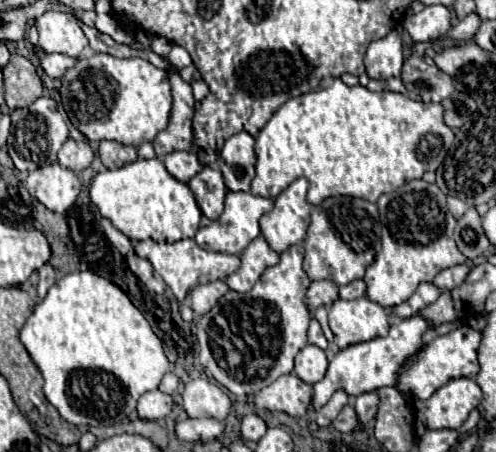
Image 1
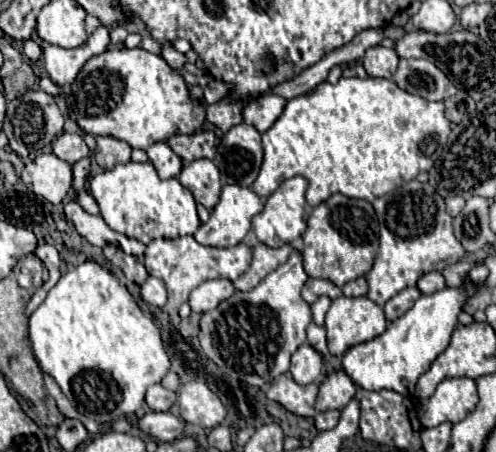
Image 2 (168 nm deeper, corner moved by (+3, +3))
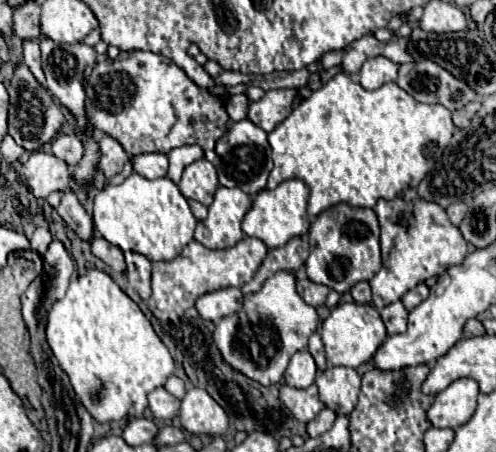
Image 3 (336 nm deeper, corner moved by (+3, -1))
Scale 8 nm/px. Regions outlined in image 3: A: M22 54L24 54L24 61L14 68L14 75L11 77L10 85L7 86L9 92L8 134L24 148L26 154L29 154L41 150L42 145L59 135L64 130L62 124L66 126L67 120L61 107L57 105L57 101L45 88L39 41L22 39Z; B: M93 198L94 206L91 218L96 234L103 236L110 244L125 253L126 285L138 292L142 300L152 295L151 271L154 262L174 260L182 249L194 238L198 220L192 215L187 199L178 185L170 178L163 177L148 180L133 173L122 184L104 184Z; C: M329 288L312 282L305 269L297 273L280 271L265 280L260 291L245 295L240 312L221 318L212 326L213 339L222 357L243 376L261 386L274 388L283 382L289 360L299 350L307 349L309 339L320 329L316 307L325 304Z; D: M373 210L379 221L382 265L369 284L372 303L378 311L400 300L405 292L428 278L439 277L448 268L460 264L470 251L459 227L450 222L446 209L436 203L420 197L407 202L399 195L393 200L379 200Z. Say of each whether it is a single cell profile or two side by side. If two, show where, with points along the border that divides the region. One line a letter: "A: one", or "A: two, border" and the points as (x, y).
A: two, border (24, 61), (29, 71), (43, 84)
B: two, border (124, 252), (129, 250), (140, 253), (151, 263)
C: two, border (295, 273), (296, 291), (314, 309)
D: one

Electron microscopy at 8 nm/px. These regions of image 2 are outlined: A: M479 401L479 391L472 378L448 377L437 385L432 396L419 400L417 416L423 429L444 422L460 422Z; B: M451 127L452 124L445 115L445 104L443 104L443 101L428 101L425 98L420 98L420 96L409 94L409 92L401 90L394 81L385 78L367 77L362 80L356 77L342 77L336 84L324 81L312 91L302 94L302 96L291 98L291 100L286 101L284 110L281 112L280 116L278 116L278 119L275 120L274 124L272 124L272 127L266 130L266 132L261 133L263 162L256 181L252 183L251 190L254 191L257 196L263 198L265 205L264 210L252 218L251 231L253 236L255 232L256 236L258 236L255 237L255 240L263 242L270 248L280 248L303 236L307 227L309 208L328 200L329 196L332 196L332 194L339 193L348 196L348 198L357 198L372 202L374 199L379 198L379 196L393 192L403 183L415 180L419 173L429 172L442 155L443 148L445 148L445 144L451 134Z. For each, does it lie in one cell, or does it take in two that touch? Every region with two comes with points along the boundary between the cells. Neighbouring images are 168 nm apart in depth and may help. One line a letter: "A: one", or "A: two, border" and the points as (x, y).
A: one
B: two, border (264, 200), (287, 178), (301, 175), (307, 181), (304, 196), (308, 208)

